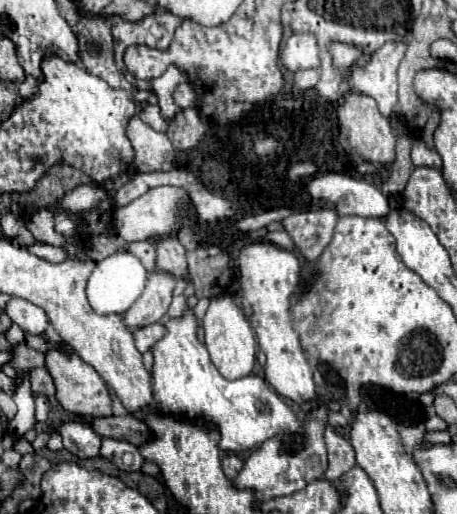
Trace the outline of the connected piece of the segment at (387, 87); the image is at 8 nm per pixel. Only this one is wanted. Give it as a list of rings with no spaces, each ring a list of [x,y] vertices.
[[[373,54],[369,62],[353,70],[353,88],[377,100],[379,112],[389,116],[397,108],[397,64]]]

